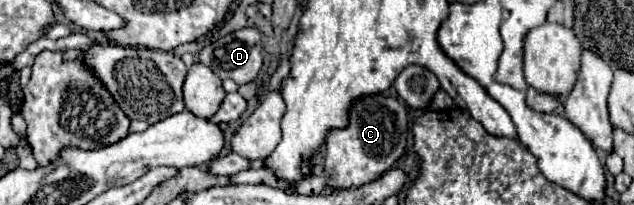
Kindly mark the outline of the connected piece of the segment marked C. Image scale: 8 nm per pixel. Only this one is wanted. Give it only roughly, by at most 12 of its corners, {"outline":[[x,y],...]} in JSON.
{"outline":[[390,94],[356,98],[326,136],[334,188],[376,180],[404,154],[408,112]]}

